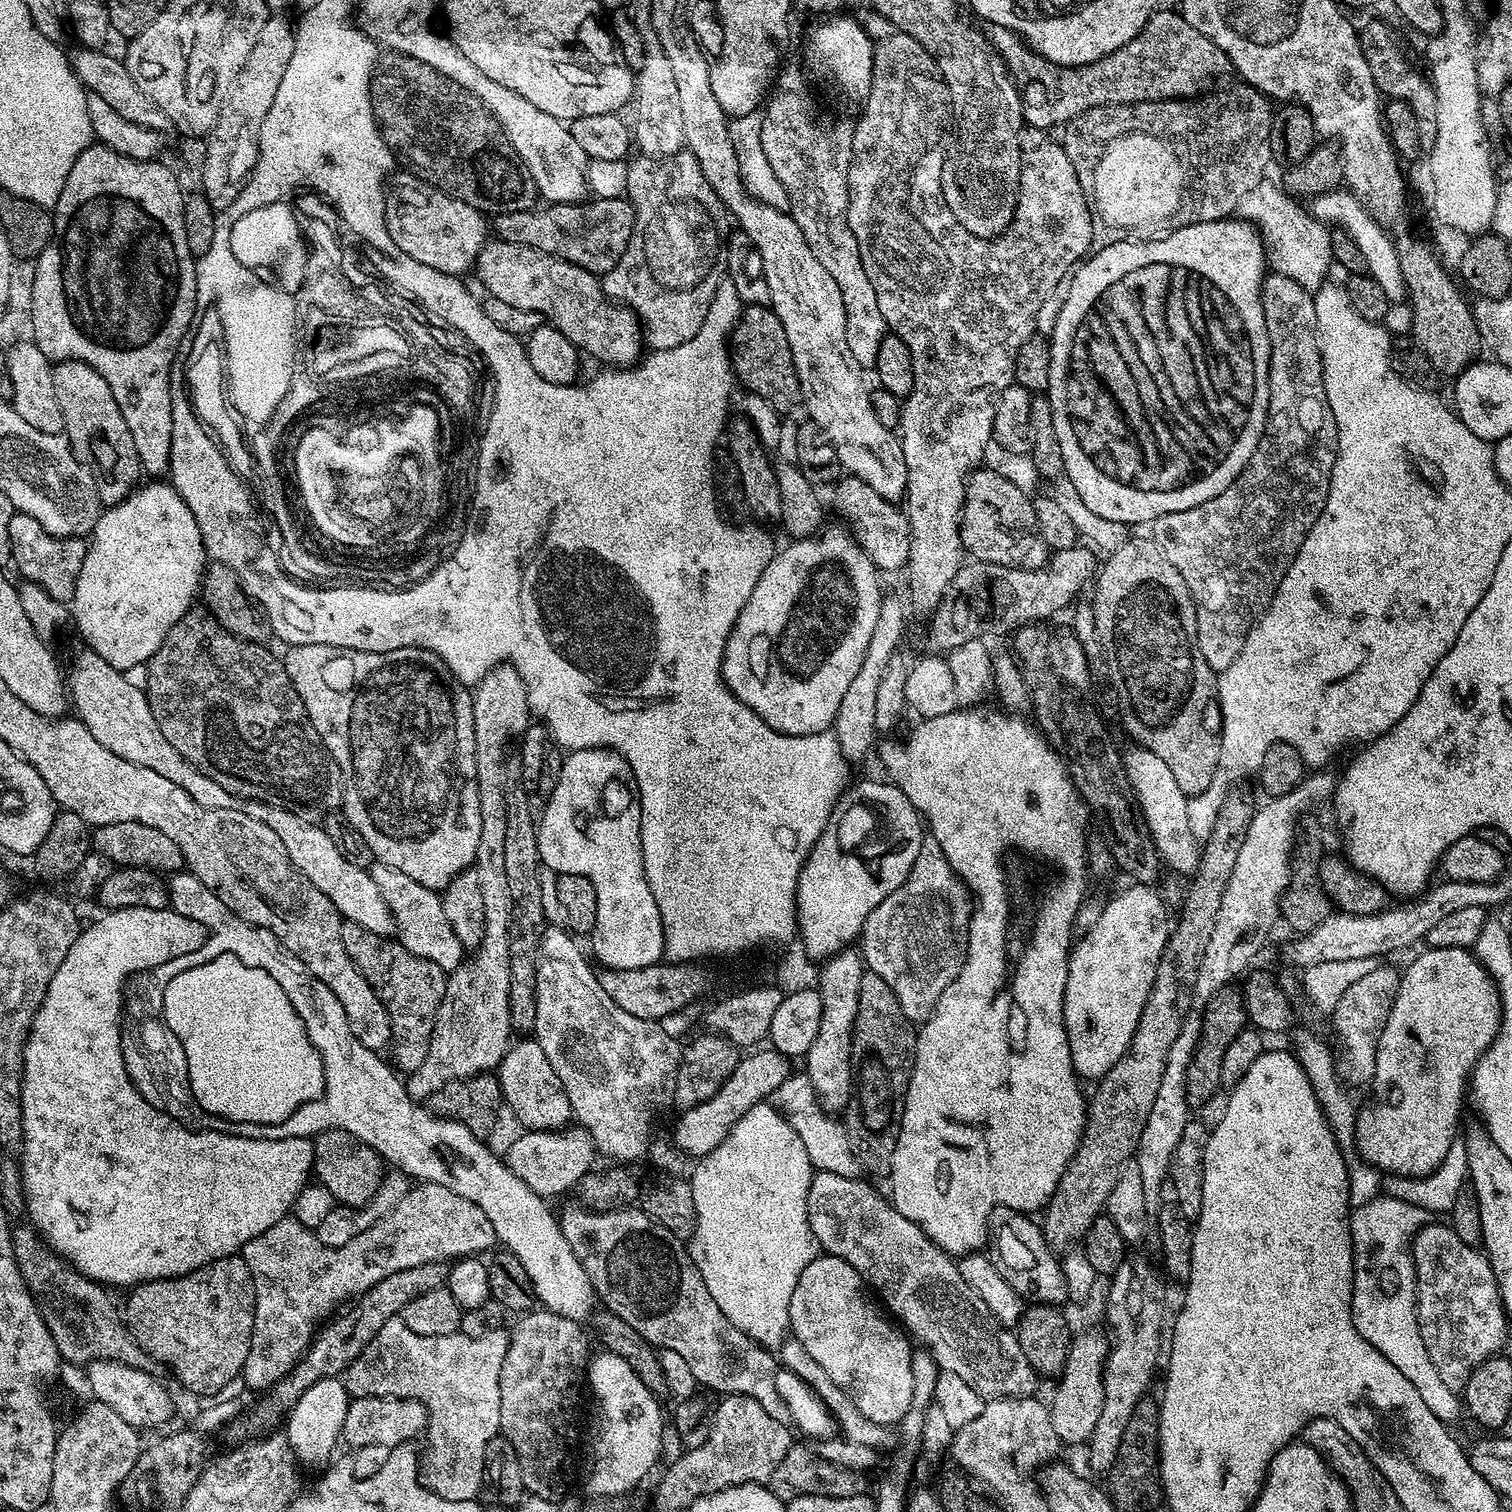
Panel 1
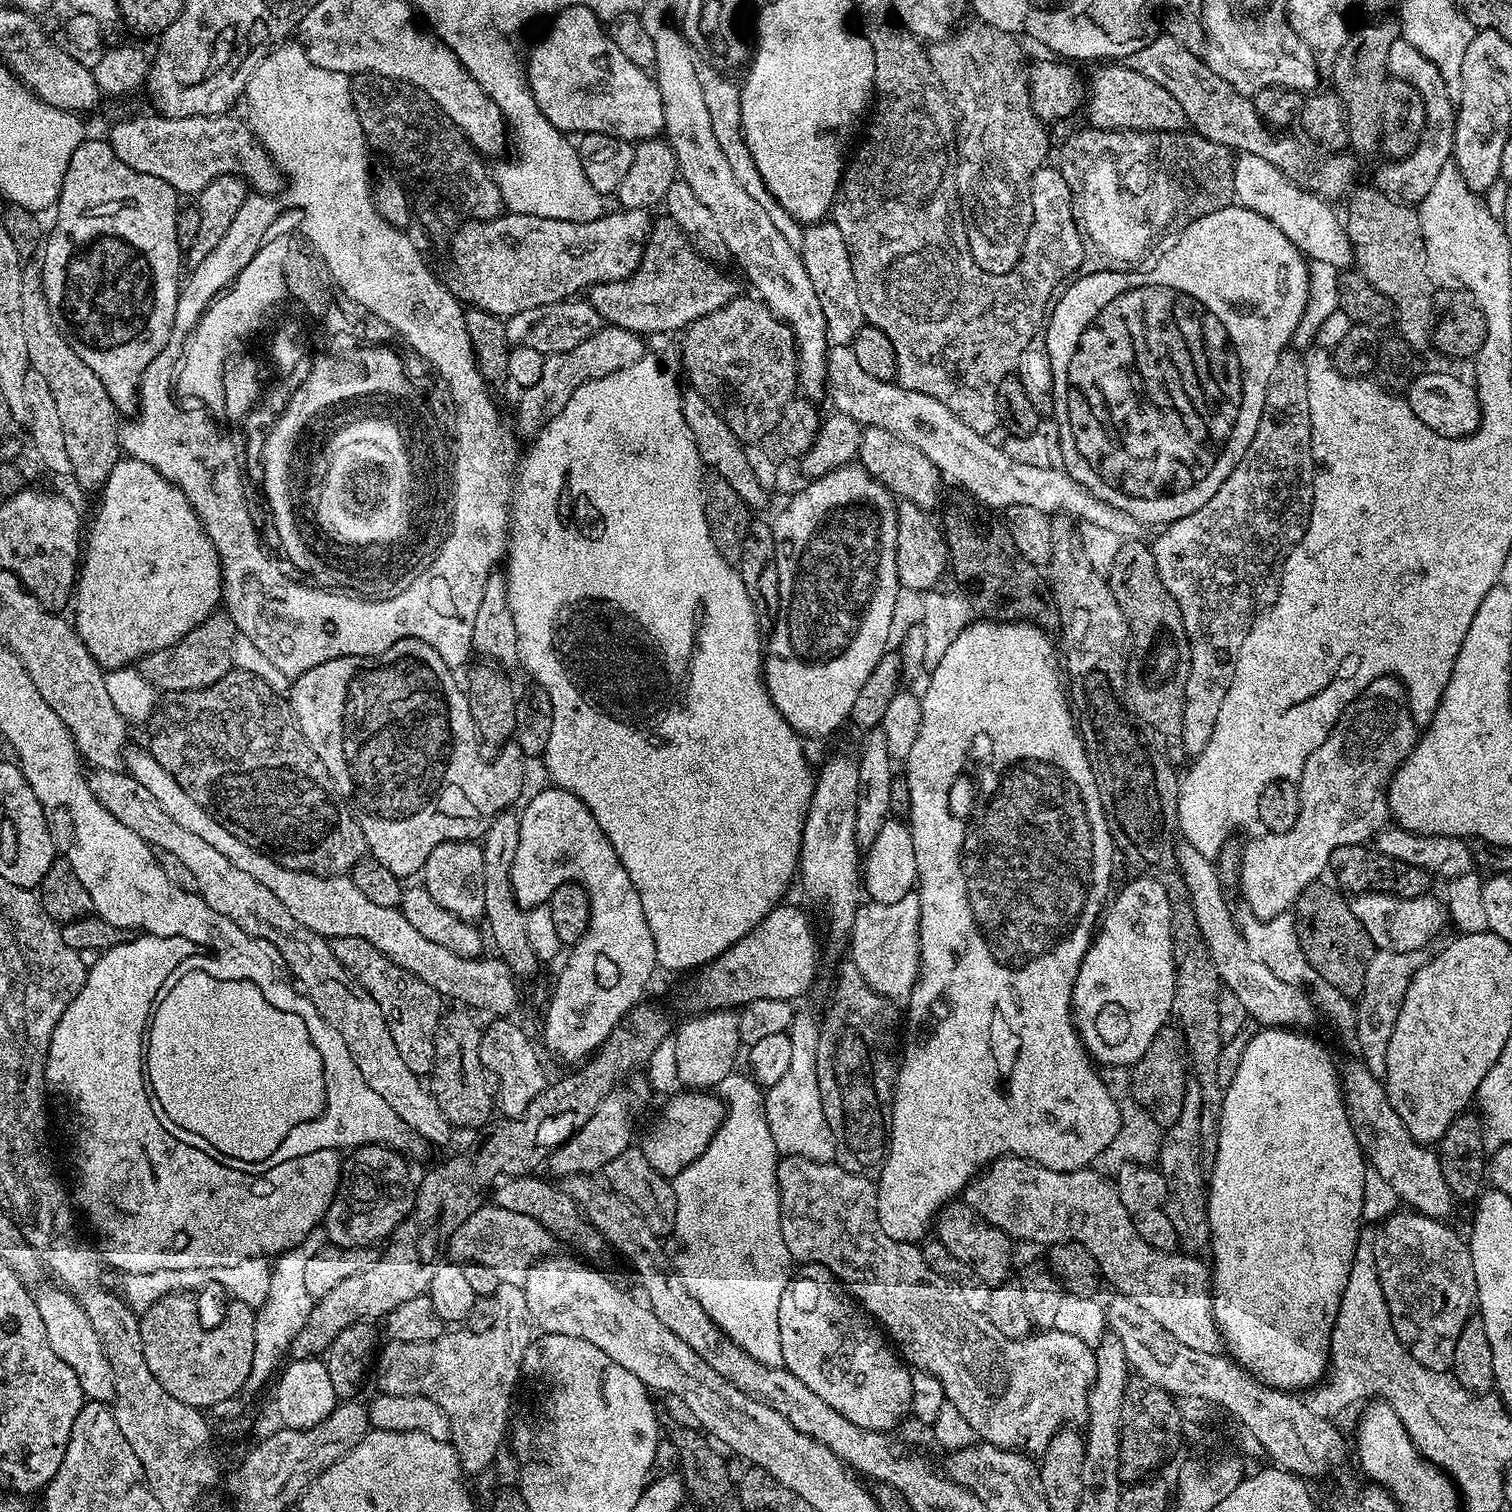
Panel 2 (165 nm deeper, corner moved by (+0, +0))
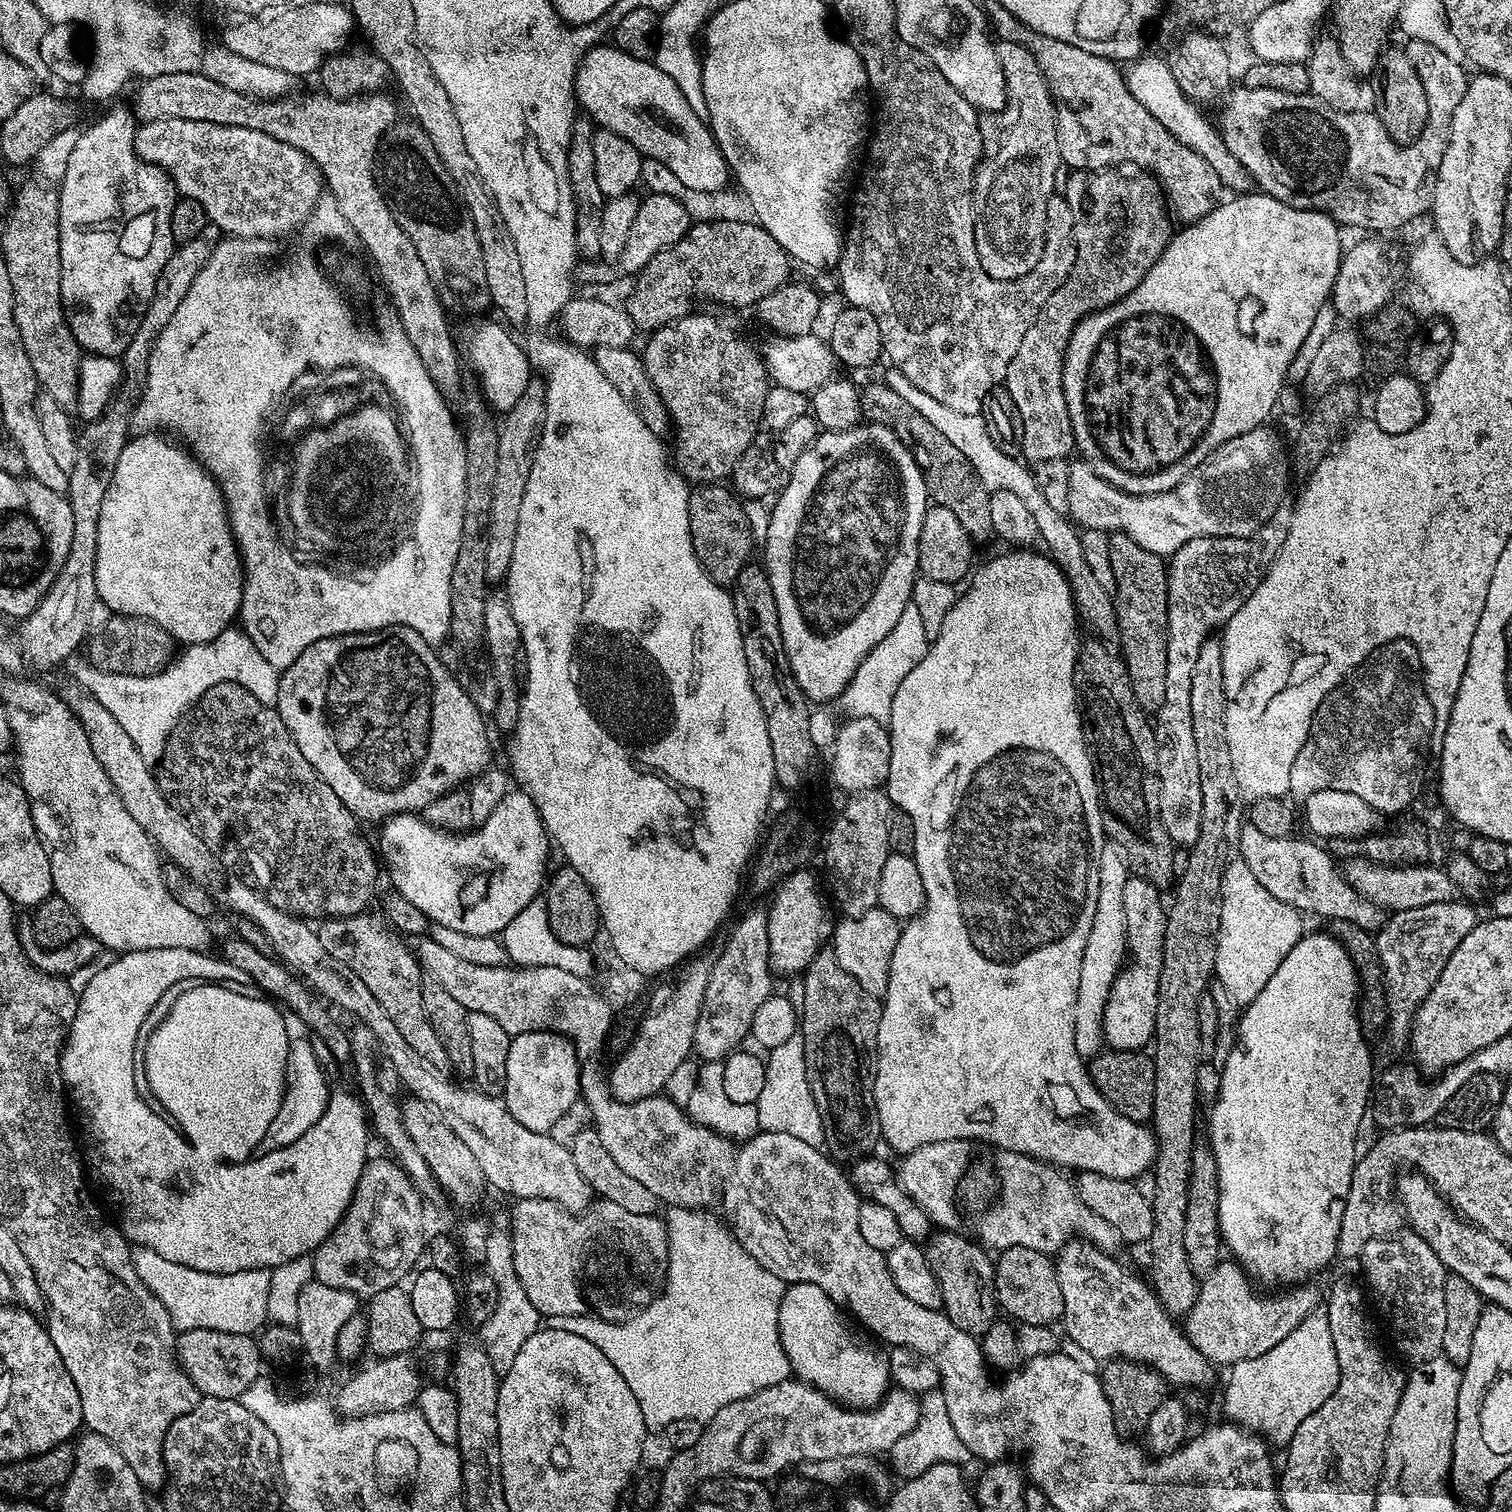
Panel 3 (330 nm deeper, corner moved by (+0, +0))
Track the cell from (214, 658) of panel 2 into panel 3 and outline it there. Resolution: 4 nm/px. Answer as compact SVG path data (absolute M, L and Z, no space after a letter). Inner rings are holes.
M115 614L107 618L109 620L97 632L95 629L86 640L87 663L93 664L98 670L123 676L152 676L155 672L161 672L173 659L172 635L159 628L153 620Z

